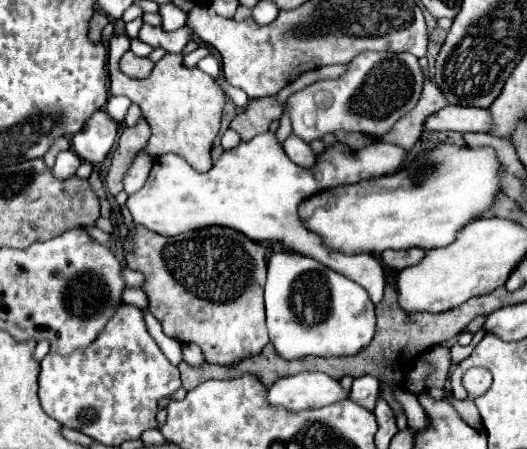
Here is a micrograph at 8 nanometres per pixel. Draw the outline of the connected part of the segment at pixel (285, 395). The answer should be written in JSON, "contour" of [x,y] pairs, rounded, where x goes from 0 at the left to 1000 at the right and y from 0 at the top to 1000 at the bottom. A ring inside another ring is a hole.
{"contour":[[[565,831],[550,840],[535,840],[509,866],[509,893],[516,902],[539,902],[550,915],[573,915],[573,911],[596,911],[596,906],[619,906],[626,898],[641,898],[649,889],[660,889],[660,871],[649,866],[649,857],[630,844],[619,831]]]}

